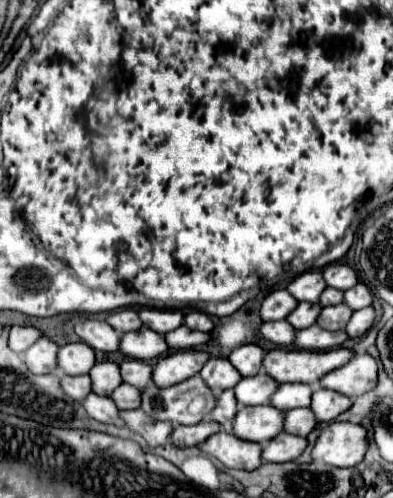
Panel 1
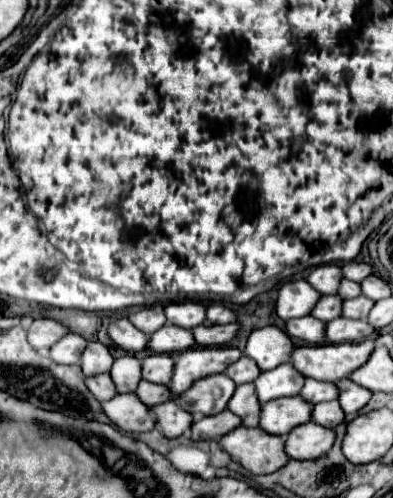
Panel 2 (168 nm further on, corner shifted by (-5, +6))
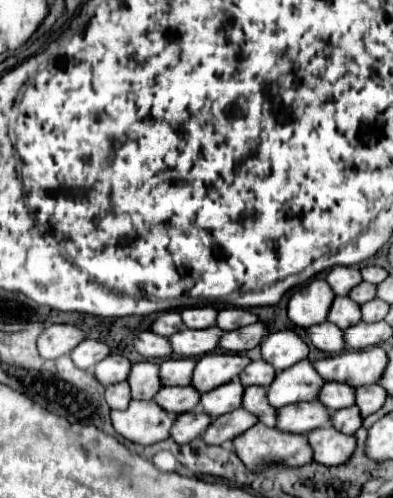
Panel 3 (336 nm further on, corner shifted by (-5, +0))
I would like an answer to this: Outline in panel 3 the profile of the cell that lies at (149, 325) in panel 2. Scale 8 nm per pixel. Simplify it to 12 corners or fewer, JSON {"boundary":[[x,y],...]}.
{"boundary":[[166,311],[152,323],[152,331],[170,337],[182,329],[180,311]]}

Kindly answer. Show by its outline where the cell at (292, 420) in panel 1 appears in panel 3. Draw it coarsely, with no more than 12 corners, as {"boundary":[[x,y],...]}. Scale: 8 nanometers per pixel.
{"boundary":[[356,405],[332,413],[332,425],[346,435],[362,427]]}

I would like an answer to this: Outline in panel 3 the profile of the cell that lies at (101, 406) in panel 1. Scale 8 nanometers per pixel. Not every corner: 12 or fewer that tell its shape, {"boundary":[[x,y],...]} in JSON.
{"boundary":[[154,401],[112,411],[124,439],[152,445],[170,437],[176,415]]}

